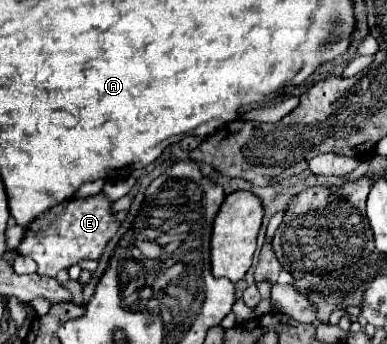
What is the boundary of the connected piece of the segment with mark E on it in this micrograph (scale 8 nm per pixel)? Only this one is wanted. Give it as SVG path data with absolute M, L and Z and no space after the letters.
M104 194L78 198L78 200L72 198L62 202L60 206L54 206L54 210L44 212L40 218L36 218L36 224L28 228L28 236L20 244L20 254L30 256L38 264L38 274L54 278L58 270L74 266L80 258L98 260L108 240L116 234L118 226L120 222L114 220L114 212L110 210L110 202L104 198Z

